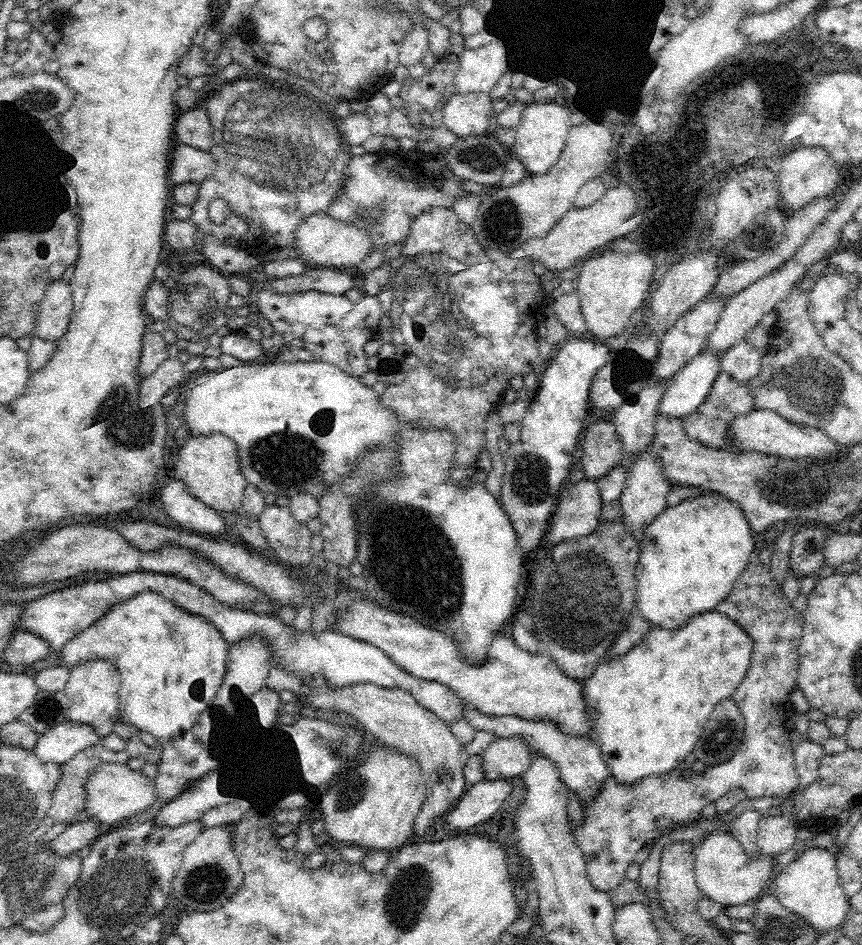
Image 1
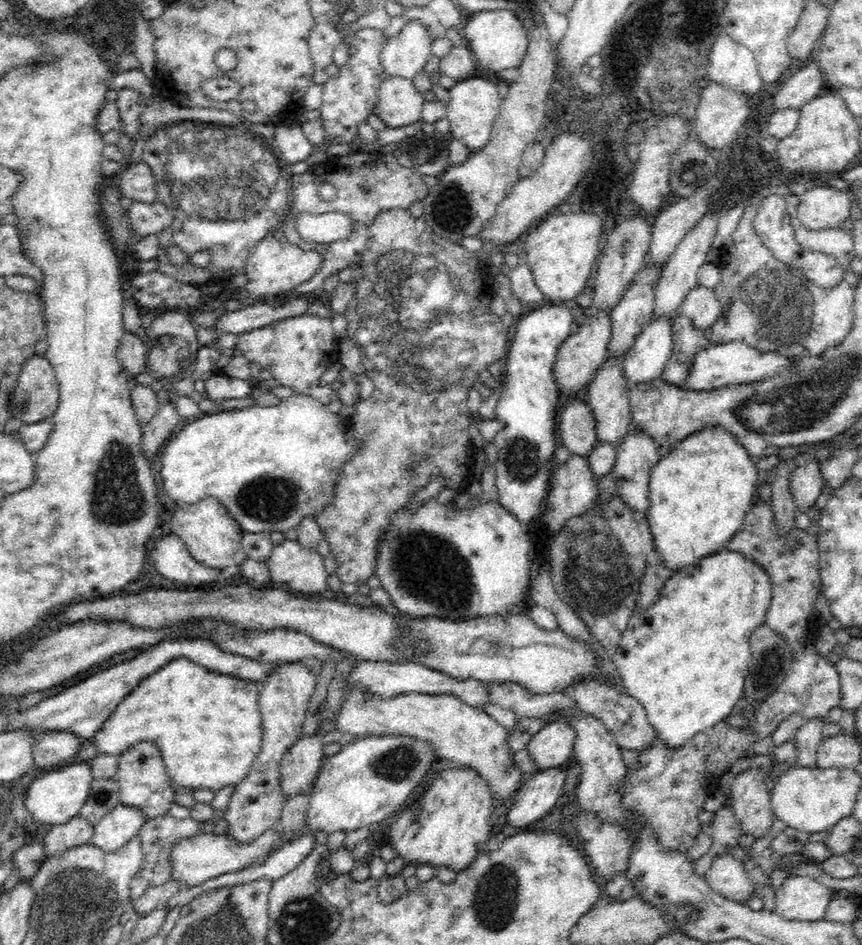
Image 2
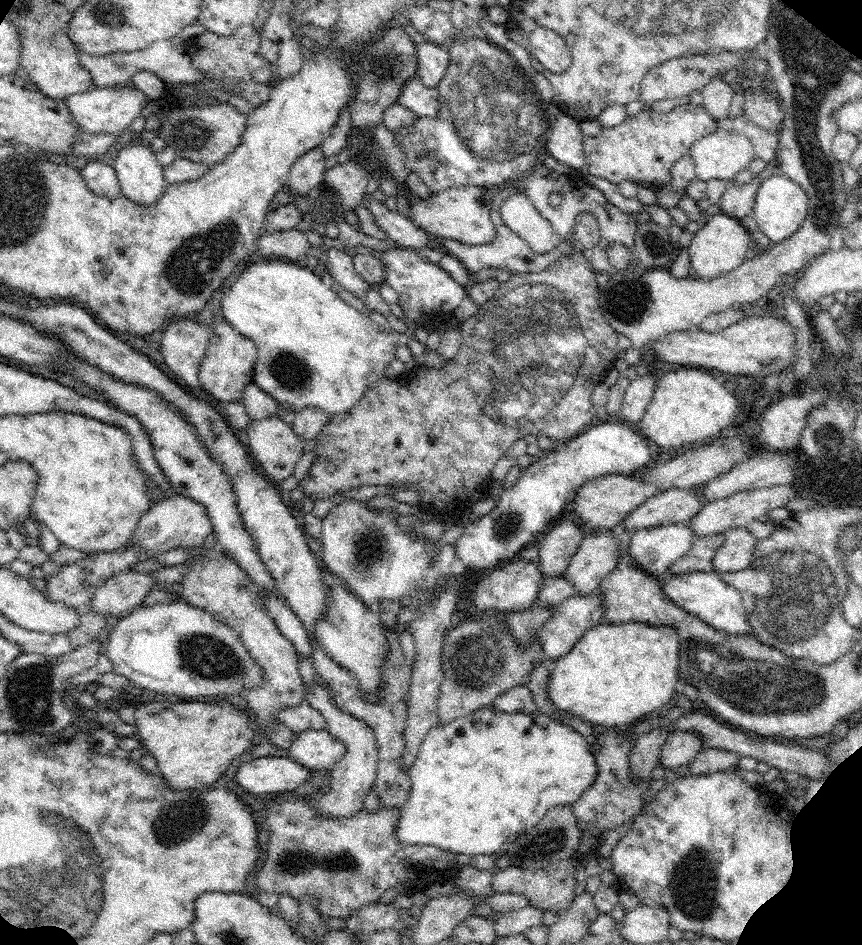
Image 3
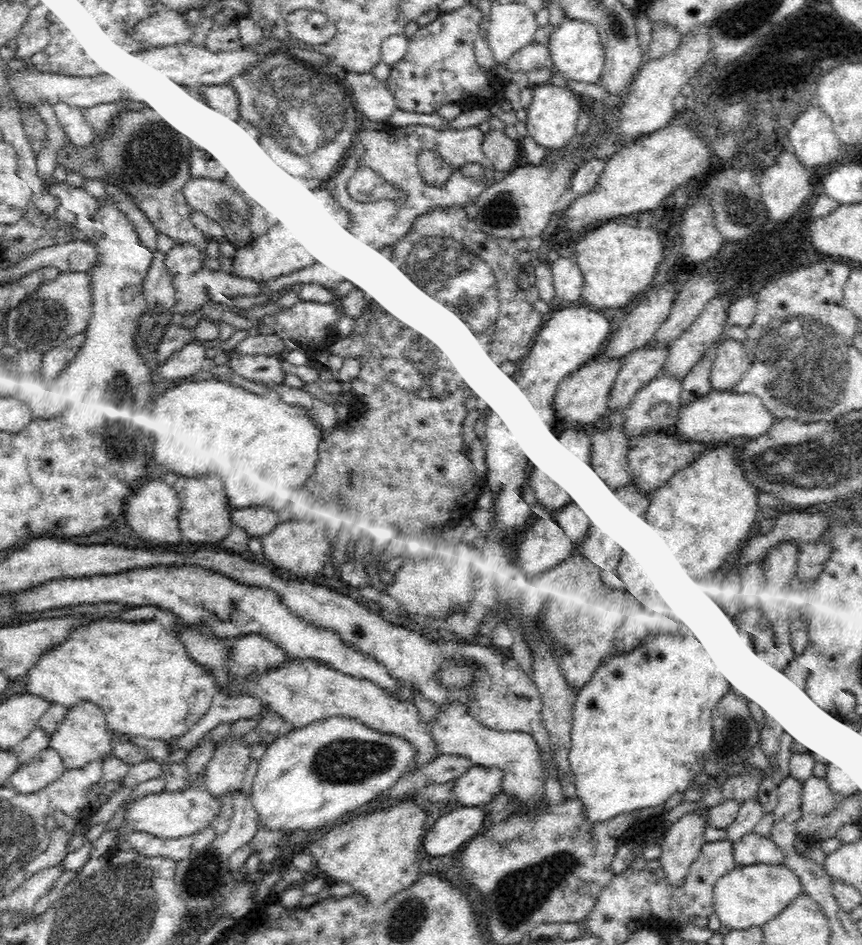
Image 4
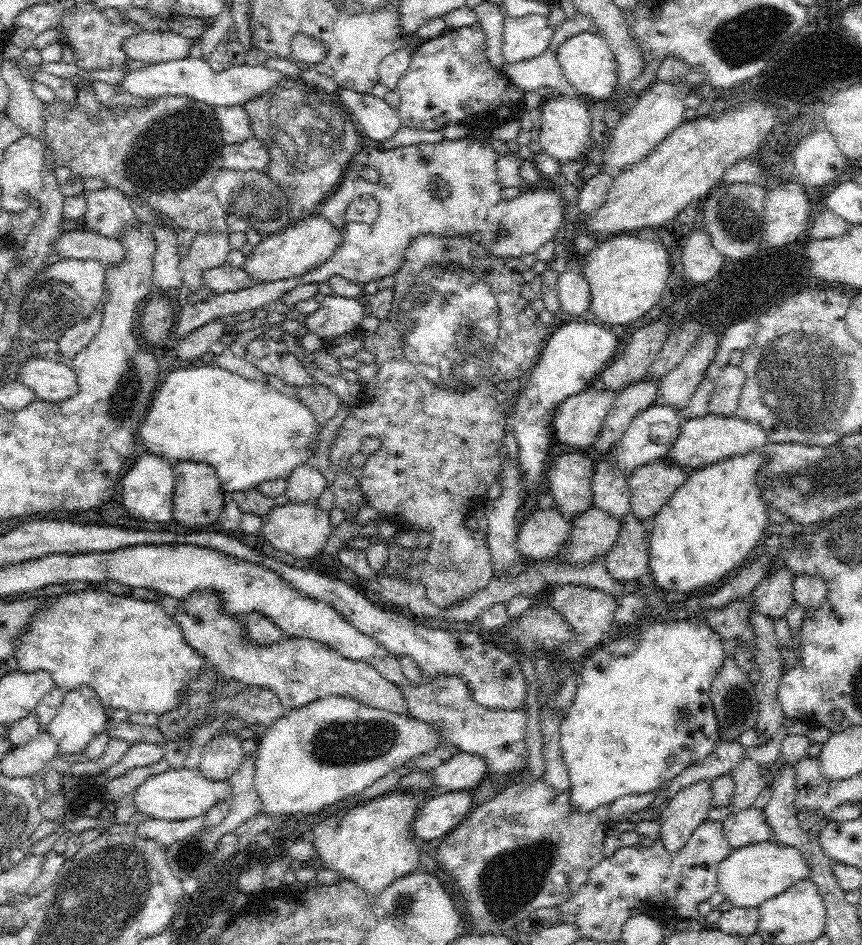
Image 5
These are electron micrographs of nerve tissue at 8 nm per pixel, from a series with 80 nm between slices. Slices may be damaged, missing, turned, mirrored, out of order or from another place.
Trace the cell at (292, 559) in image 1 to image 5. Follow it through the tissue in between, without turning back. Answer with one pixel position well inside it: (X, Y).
(302, 530)

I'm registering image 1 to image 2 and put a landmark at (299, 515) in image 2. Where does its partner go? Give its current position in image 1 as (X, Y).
(303, 480)

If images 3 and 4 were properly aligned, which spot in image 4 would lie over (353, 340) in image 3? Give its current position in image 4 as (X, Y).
(286, 415)

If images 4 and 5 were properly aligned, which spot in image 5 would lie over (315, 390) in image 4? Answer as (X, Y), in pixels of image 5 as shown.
(325, 376)

